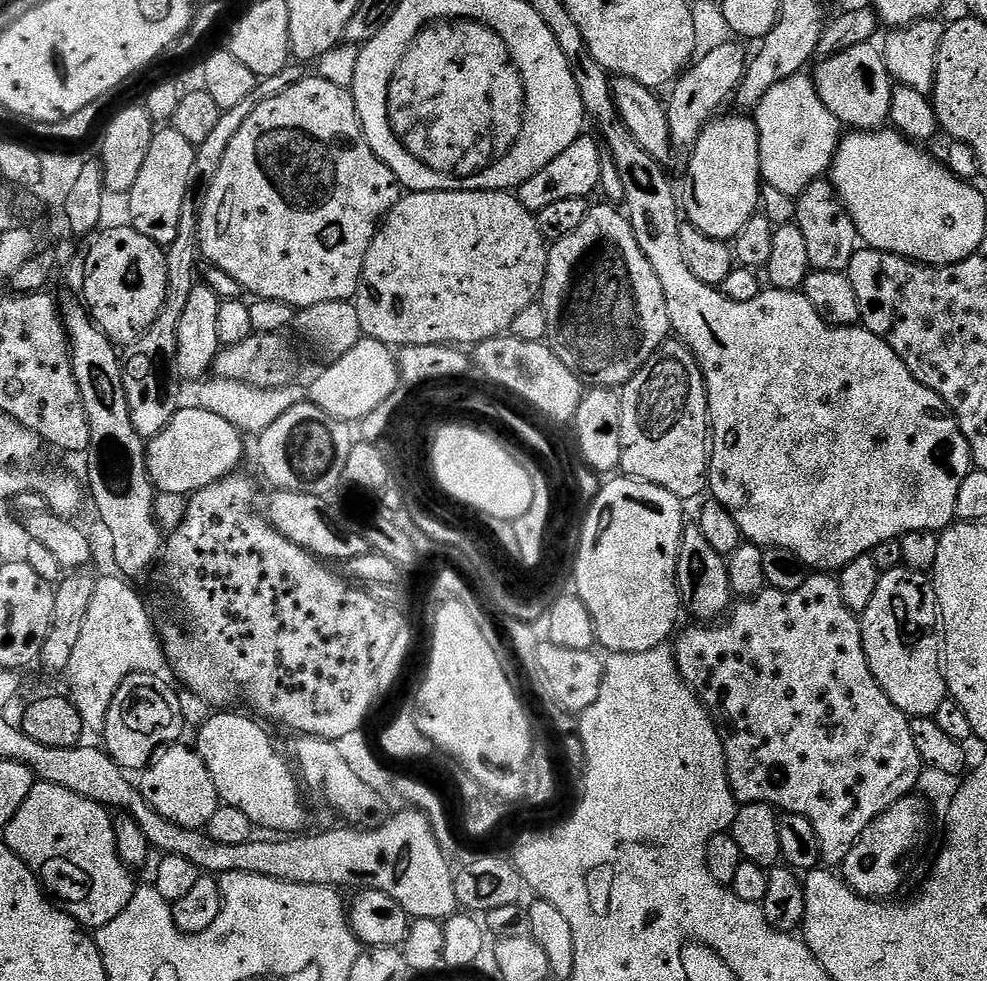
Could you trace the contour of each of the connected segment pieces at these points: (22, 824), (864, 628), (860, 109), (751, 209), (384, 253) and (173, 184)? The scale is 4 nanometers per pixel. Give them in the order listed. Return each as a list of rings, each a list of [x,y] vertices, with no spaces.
[[[38,782],[30,790],[26,802],[22,802],[18,814],[14,814],[12,821],[2,829],[3,843],[8,844],[10,850],[22,858],[22,862],[26,862],[52,903],[88,930],[114,922],[114,918],[126,910],[138,887],[137,881],[132,881],[133,873],[122,862],[122,858],[118,858],[113,819],[109,809],[90,798],[82,798],[82,794],[74,794],[62,786]]]
[[[907,566],[883,573],[878,582],[878,590],[874,590],[874,599],[870,606],[866,606],[859,622],[866,662],[878,686],[882,686],[886,698],[890,698],[890,702],[894,702],[894,706],[898,706],[898,710],[905,712],[909,718],[935,717],[938,706],[942,706],[949,695],[948,684],[944,680],[942,640],[938,635],[938,609],[931,579],[925,573],[915,572]]]
[[[875,43],[850,46],[843,52],[835,53],[828,60],[819,61],[815,68],[818,98],[826,102],[826,108],[830,110],[830,114],[834,114],[834,118],[840,120],[841,125],[852,130],[871,132],[883,129],[889,123],[894,81],[887,72],[881,49]]]
[[[725,114],[717,115],[715,118],[708,121],[708,124],[702,130],[702,134],[696,140],[696,149],[692,151],[692,159],[687,161],[686,168],[692,175],[692,181],[688,184],[688,193],[683,193],[682,208],[686,213],[687,223],[696,227],[702,234],[706,234],[715,240],[723,240],[725,242],[735,241],[738,230],[742,230],[742,226],[746,226],[746,222],[750,222],[752,216],[757,215],[758,209],[762,204],[762,177],[760,175],[760,139],[758,138],[758,130],[756,129],[755,119],[748,114],[740,114],[744,116],[724,116]]]
[[[511,191],[503,192],[408,192],[384,217],[376,229],[374,242],[366,254],[364,273],[360,279],[360,291],[354,297],[363,335],[370,340],[381,340],[389,346],[430,346],[451,344],[453,346],[475,346],[483,340],[505,335],[511,329],[514,318],[526,310],[526,306],[537,303],[544,286],[544,275],[548,265],[549,245],[538,230],[533,213],[522,206],[522,202]]]
[[[171,126],[153,131],[150,151],[146,154],[146,162],[142,162],[142,170],[134,181],[132,189],[126,193],[128,200],[128,216],[130,227],[138,230],[138,234],[146,234],[150,242],[167,246],[174,242],[178,234],[178,222],[182,218],[182,202],[186,198],[186,186],[190,186],[190,170],[194,166],[196,145],[186,142],[182,134]]]

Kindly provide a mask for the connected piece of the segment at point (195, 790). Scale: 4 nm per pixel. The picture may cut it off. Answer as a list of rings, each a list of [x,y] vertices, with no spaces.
[[[184,742],[169,744],[167,748],[152,757],[151,764],[143,769],[138,787],[145,802],[162,818],[174,822],[183,828],[207,829],[210,818],[222,806],[218,790],[214,786],[214,778],[210,778],[210,770],[206,762],[196,752],[195,747],[184,745]]]

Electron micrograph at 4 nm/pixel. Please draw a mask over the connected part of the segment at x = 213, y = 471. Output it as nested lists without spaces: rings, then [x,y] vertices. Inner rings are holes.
[[[182,406],[167,424],[166,429],[147,443],[145,449],[147,470],[151,476],[153,487],[159,493],[189,496],[193,492],[212,485],[214,481],[231,475],[241,467],[240,462],[244,456],[243,440],[245,440],[243,433],[240,433],[236,427],[231,426],[226,418],[221,418],[218,414],[213,414],[199,406],[193,406],[193,408]]]

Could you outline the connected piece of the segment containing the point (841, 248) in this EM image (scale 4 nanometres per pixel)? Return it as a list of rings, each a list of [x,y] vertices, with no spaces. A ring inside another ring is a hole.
[[[821,178],[810,182],[810,186],[806,186],[806,190],[796,200],[794,222],[802,230],[802,235],[806,237],[806,250],[810,253],[810,262],[815,271],[830,270],[847,273],[861,239],[831,179]]]

